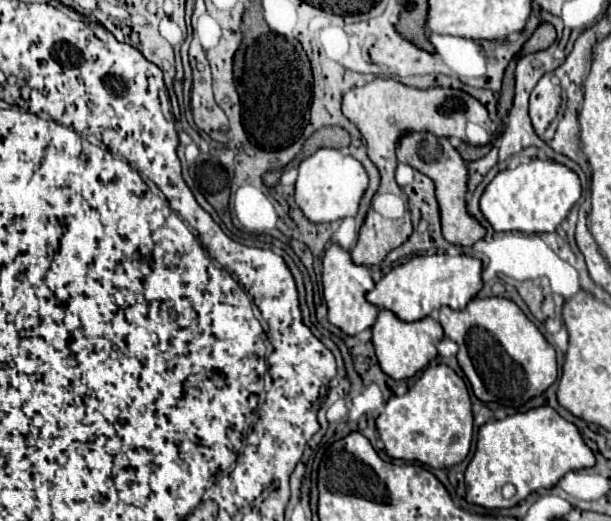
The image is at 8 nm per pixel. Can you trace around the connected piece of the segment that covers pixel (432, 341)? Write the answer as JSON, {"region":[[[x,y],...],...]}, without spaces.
{"region":[[[380,310],[376,324],[372,326],[372,344],[380,368],[394,380],[406,380],[416,376],[420,370],[424,370],[430,364],[430,360],[438,356],[436,342],[440,342],[442,338],[444,338],[444,330],[432,316],[418,322],[402,322],[392,312]]]}

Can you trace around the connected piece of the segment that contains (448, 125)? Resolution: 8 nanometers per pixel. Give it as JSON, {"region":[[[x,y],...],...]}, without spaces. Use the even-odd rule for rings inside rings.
{"region":[[[374,78],[362,88],[352,88],[344,94],[342,102],[344,116],[358,126],[366,140],[368,158],[378,166],[382,176],[380,192],[394,192],[402,196],[402,188],[394,180],[394,172],[398,166],[396,160],[396,144],[406,132],[430,132],[444,138],[460,138],[466,142],[466,124],[476,122],[488,134],[492,134],[492,120],[488,110],[470,94],[452,88],[410,88],[390,78]]]}

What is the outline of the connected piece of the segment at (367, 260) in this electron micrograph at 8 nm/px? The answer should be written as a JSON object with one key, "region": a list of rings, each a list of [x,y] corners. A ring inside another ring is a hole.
{"region":[[[370,210],[364,226],[360,228],[360,238],[356,248],[350,252],[352,260],[362,266],[380,264],[386,254],[400,244],[404,244],[412,234],[410,212],[400,220],[386,220],[378,212]]]}

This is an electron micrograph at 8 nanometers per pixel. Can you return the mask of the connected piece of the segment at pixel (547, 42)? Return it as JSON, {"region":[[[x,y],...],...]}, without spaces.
{"region":[[[542,24],[542,26],[532,34],[532,38],[526,42],[526,46],[522,48],[522,54],[526,56],[526,54],[534,54],[534,52],[540,52],[540,50],[546,50],[546,48],[550,48],[550,46],[554,44],[554,40],[556,40],[556,30],[554,30],[554,26]]]}

